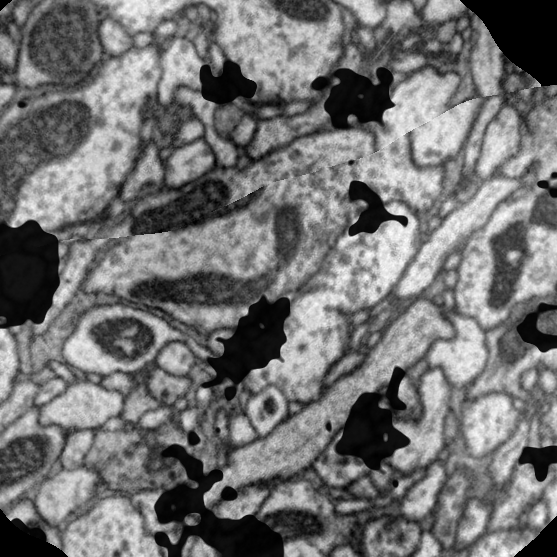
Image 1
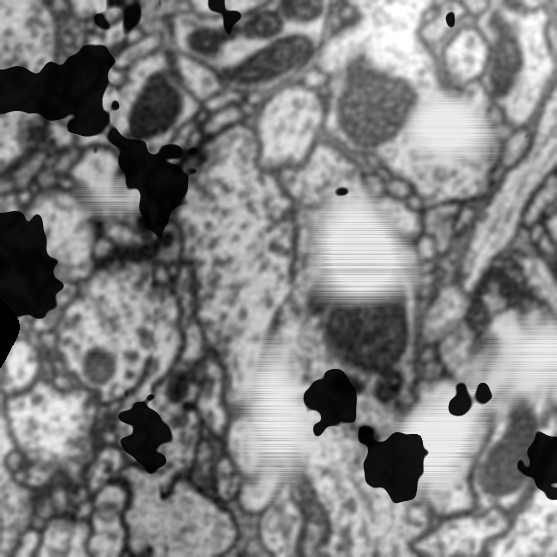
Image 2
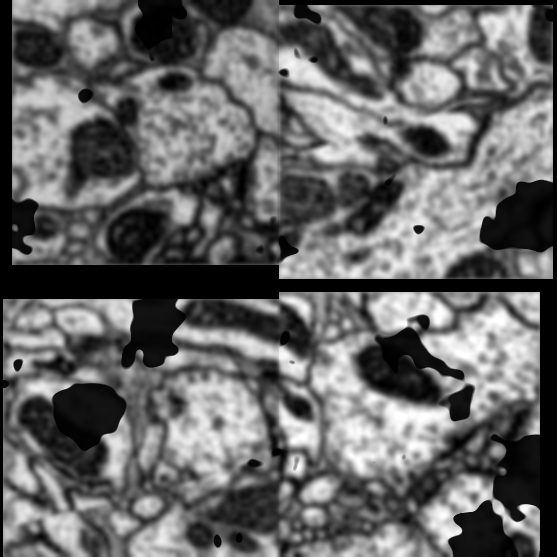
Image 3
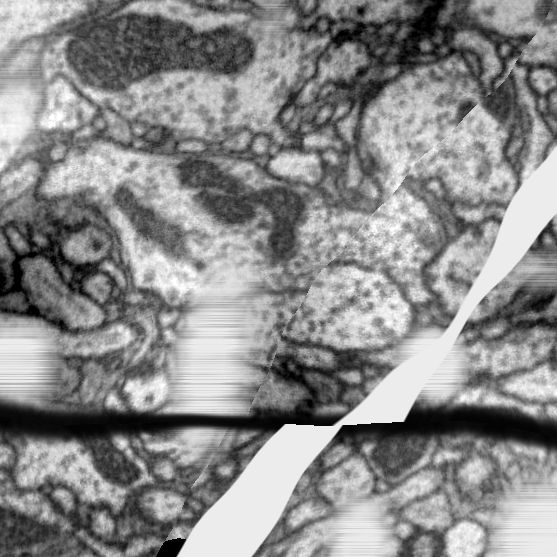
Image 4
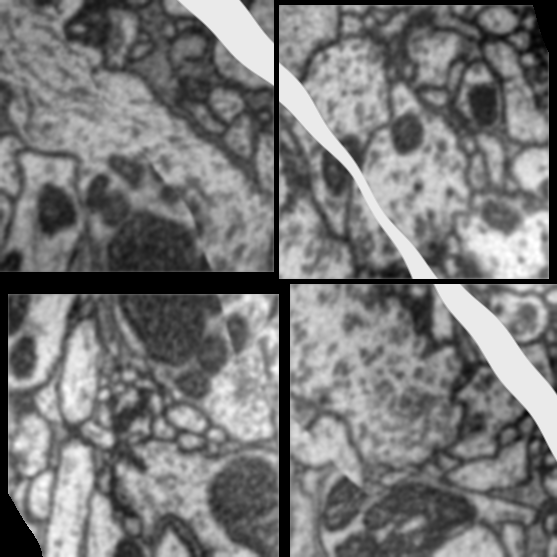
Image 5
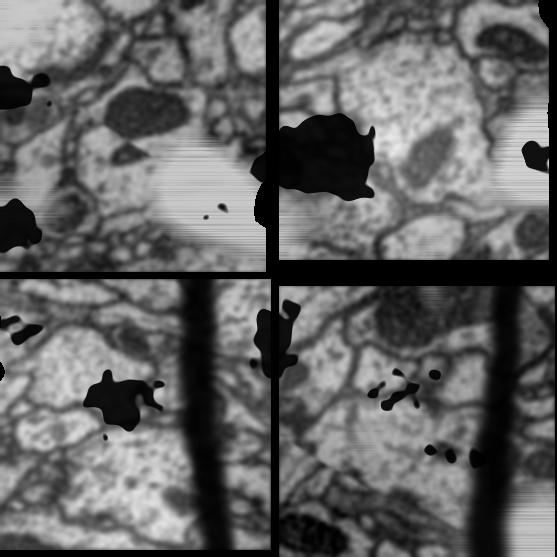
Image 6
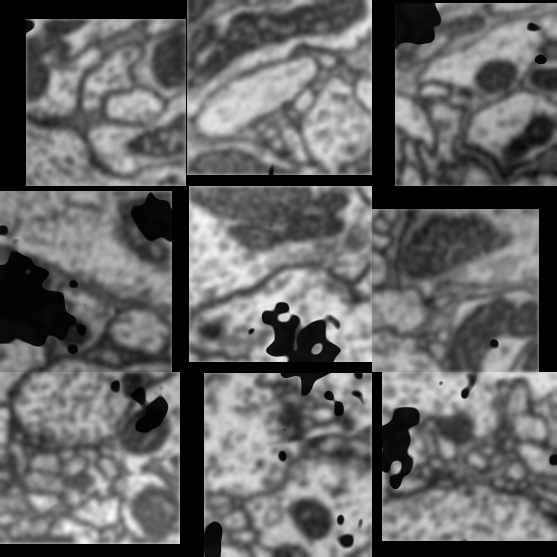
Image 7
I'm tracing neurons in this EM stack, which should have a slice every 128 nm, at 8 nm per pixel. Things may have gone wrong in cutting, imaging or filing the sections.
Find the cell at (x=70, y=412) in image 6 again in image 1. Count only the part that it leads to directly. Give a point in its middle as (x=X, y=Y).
(x=236, y=512)

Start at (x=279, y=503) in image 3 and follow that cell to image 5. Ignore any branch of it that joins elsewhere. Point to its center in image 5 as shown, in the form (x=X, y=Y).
(x=507, y=469)

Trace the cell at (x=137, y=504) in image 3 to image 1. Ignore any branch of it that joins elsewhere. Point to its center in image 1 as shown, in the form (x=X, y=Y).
(x=187, y=163)

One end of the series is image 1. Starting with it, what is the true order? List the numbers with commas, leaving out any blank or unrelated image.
1, 4, 6, 2, 5, 7, 3

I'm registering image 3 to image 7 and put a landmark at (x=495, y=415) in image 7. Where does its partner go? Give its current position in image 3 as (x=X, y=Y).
(x=330, y=454)

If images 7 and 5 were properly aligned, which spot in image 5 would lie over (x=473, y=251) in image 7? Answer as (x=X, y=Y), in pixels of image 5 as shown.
(x=274, y=523)

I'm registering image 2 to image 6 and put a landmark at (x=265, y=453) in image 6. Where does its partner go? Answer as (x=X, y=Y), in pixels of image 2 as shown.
(x=104, y=237)

